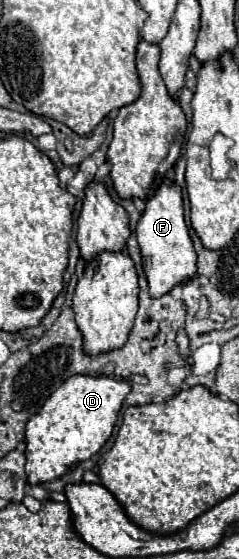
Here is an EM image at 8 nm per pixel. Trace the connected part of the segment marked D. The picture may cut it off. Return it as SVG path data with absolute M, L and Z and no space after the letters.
M72 375L66 379L46 403L30 417L26 425L26 477L30 485L40 485L64 475L70 467L90 459L110 439L118 421L118 413L130 383L112 377Z

